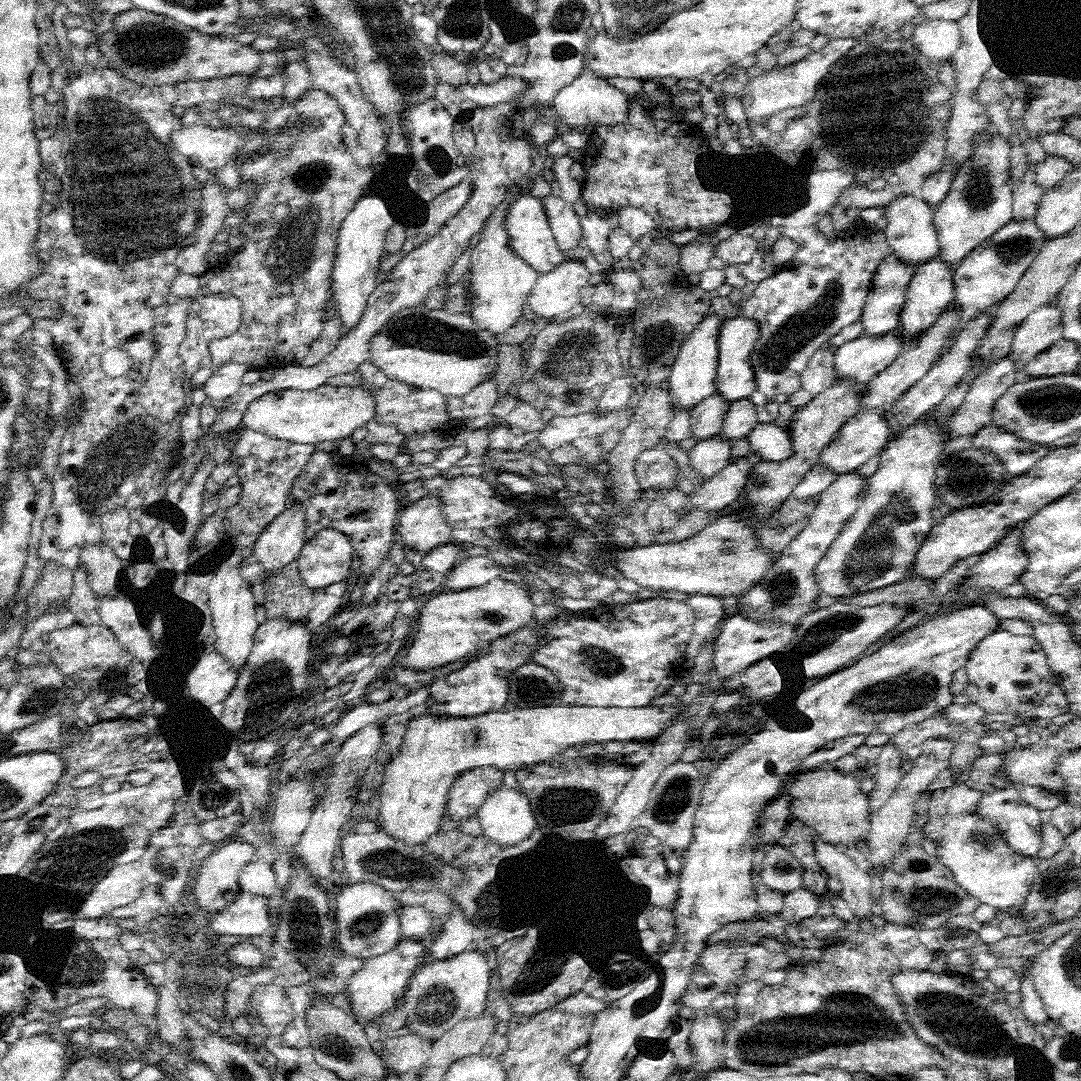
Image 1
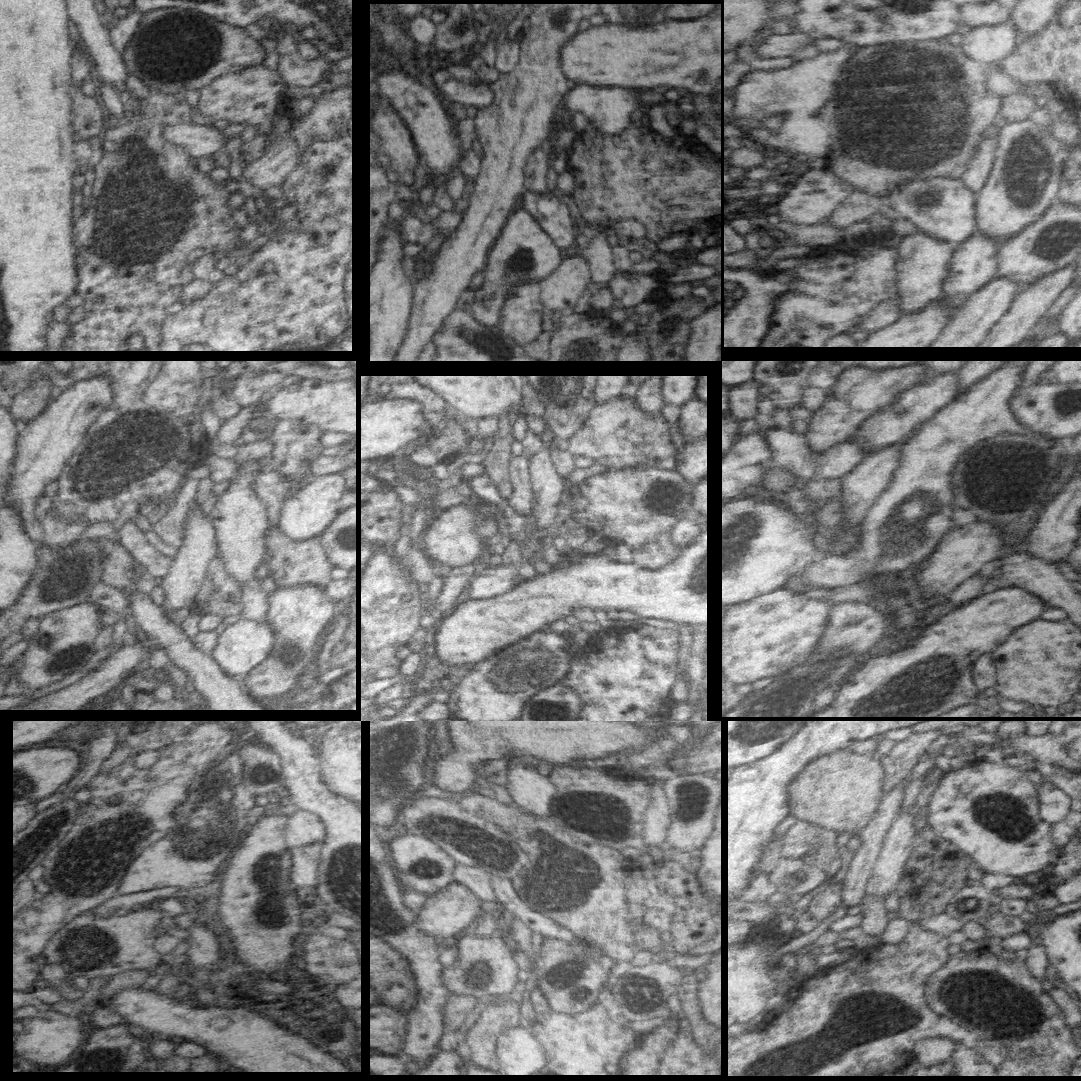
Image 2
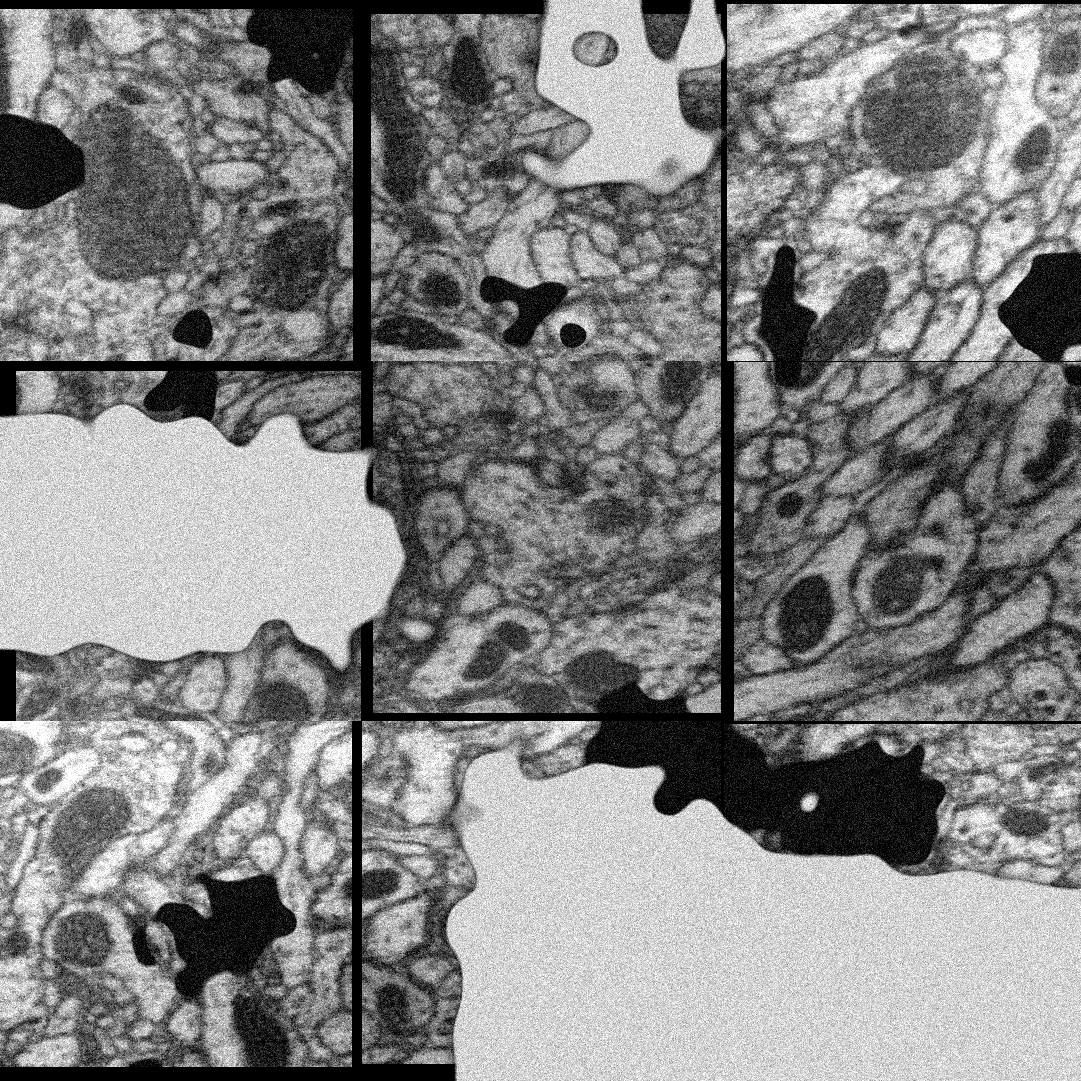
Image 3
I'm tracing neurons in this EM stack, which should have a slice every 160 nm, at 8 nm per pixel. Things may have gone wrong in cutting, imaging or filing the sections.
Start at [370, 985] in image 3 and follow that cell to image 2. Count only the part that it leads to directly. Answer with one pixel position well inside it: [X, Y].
[381, 964]

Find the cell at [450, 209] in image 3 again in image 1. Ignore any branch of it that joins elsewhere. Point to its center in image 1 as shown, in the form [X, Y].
[430, 126]

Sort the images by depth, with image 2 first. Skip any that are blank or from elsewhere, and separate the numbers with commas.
2, 1, 3

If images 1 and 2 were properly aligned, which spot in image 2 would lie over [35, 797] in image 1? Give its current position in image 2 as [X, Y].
[64, 779]

